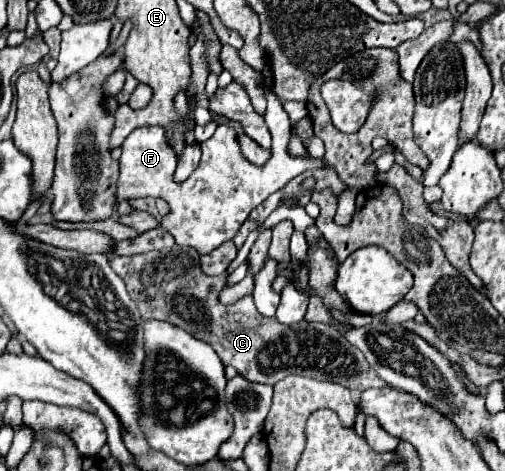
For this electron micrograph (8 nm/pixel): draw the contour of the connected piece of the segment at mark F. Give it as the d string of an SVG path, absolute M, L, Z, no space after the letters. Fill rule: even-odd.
M264 86L264 94L268 100L266 122L272 134L272 156L264 166L256 166L242 156L236 132L232 128L218 126L214 136L204 142L204 156L198 168L188 180L178 184L174 182L174 168L178 164L178 156L174 148L170 148L166 130L158 126L142 126L132 130L132 134L122 144L116 206L122 200L132 198L164 198L170 206L170 212L164 216L164 228L174 236L176 244L192 246L198 252L208 254L220 244L232 240L242 222L248 218L248 214L270 194L284 188L292 178L308 170L326 170L328 164L322 158L292 156L288 152L290 118L268 86Z

